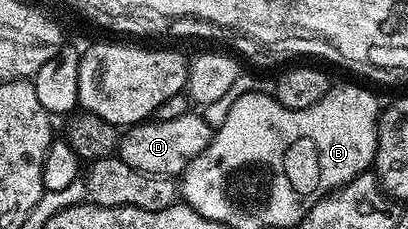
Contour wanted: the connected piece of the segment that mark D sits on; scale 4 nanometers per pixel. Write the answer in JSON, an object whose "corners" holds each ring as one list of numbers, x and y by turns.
{"corners":[[188,111,177,119,158,121,148,119,138,125,132,125,120,136,117,156,129,167,154,177,178,178,187,170,187,164,205,147,209,147,213,128,198,112]]}

